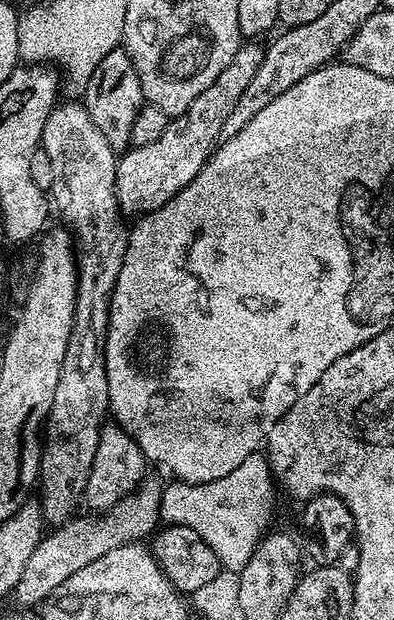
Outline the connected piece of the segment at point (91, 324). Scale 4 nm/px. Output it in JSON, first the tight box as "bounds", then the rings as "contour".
{"bounds":[37,100,129,527],"contour":[[[78,100],[63,104],[58,104],[49,115],[41,147],[53,163],[50,200],[68,221],[66,224],[73,234],[79,286],[69,343],[65,347],[57,391],[53,391],[53,407],[45,418],[47,434],[43,437],[43,454],[39,457],[37,504],[44,522],[51,527],[61,526],[76,516],[75,508],[81,505],[87,492],[99,431],[109,413],[105,339],[111,297],[115,294],[117,275],[121,275],[121,263],[125,263],[129,232],[128,226],[123,226],[125,217],[119,212],[115,194],[116,152],[105,135],[101,135],[84,105]]]}

